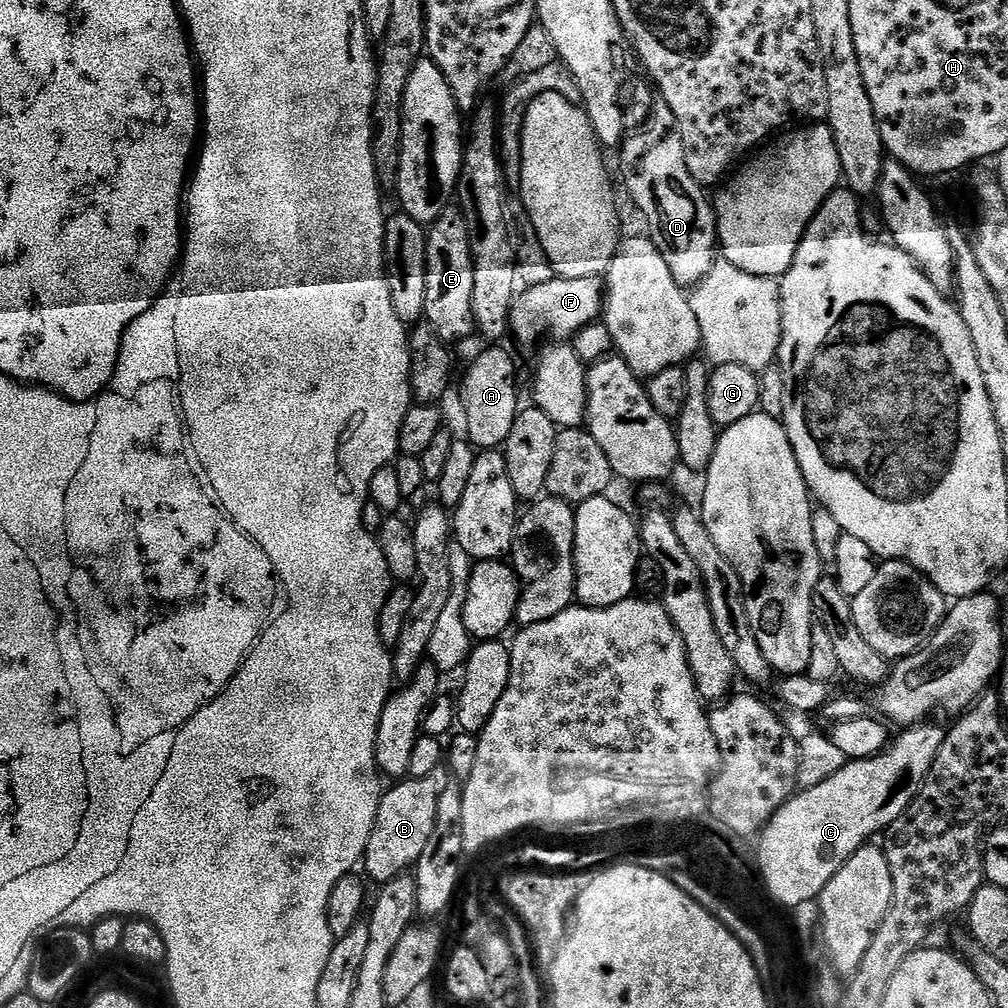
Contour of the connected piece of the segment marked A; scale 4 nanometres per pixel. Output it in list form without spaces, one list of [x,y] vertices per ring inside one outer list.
[[[484,346],[481,353],[467,365],[468,373],[460,384],[460,400],[464,403],[466,439],[477,450],[503,449],[514,418],[520,413],[522,401],[516,389],[516,360],[504,346]]]

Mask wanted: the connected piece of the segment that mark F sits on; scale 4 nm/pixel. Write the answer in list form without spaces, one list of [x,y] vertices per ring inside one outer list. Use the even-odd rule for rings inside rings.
[[[600,276],[566,279],[557,277],[544,285],[525,287],[512,302],[511,335],[524,344],[532,344],[539,336],[552,336],[553,341],[575,337],[581,328],[599,321],[604,306],[605,289]]]

